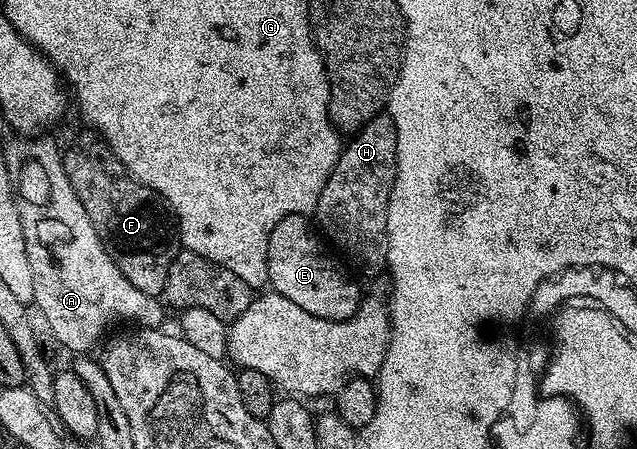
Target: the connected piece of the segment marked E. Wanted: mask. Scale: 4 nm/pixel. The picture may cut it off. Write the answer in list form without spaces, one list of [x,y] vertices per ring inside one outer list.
[[[293,215],[284,217],[275,225],[268,241],[266,278],[273,294],[283,295],[288,301],[292,301],[292,305],[304,309],[304,313],[308,313],[313,319],[327,323],[343,323],[358,311],[358,305],[364,298],[363,292],[358,292],[357,285],[342,272],[341,265],[326,252],[327,244],[320,238],[312,223],[310,228],[309,222],[311,223],[311,220],[305,215]]]

